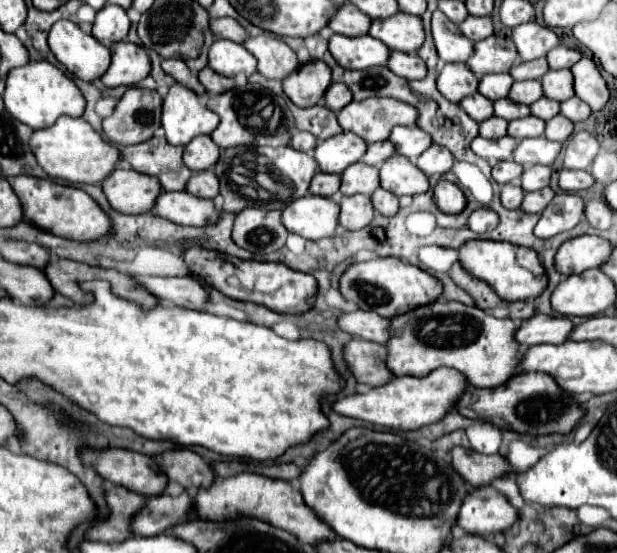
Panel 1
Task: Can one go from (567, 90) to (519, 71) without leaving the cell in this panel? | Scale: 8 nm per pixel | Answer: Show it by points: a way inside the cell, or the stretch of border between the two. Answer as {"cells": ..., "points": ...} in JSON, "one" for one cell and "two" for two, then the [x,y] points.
{"cells":"two","points":[[540,80],[549,71],[549,69]]}

